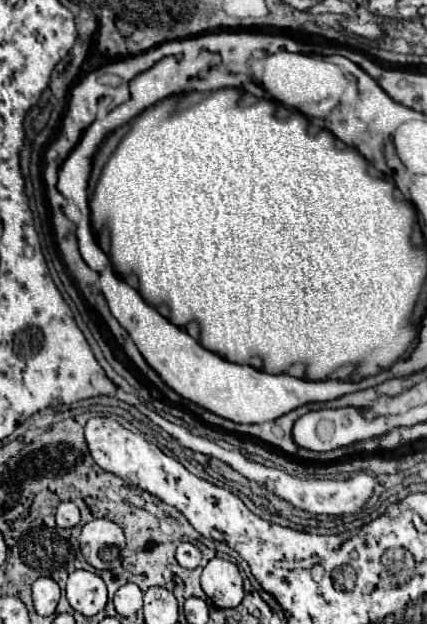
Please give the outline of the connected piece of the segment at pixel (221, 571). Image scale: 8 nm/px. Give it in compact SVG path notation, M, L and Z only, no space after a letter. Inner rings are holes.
M213 558L203 568L201 588L219 608L235 608L243 600L243 578L239 568L223 558Z

